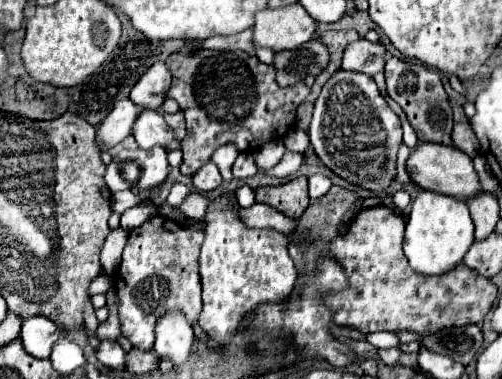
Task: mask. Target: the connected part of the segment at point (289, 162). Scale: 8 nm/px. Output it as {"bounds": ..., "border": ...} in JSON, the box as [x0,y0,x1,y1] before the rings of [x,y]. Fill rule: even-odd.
{"bounds":[265,150,303,176],"border":[[[287,150],[285,156],[279,160],[279,164],[277,164],[275,168],[267,170],[265,174],[269,174],[269,176],[289,176],[289,174],[293,174],[301,164],[303,164],[303,154],[301,154],[301,152],[291,152],[291,150]]]}

